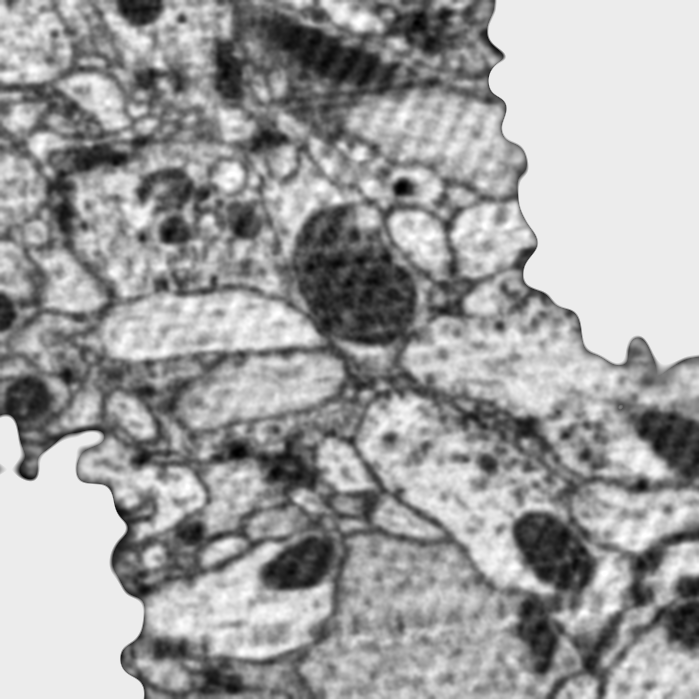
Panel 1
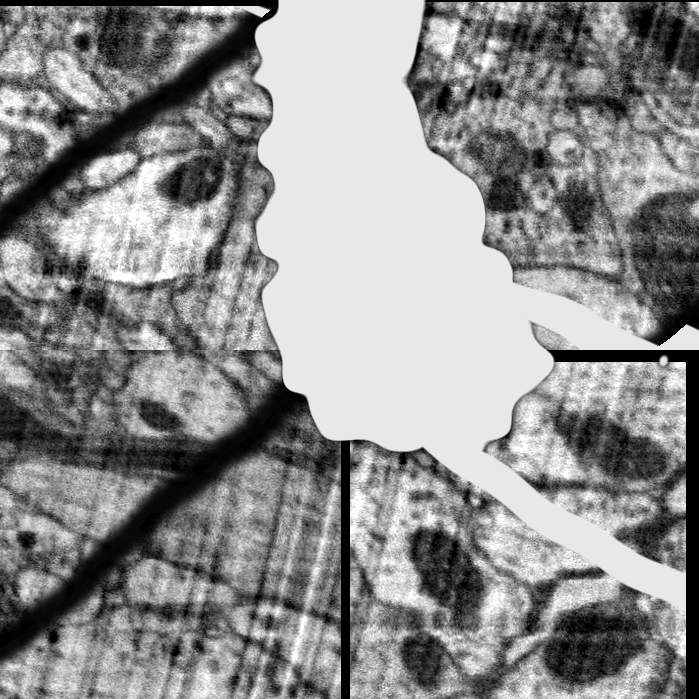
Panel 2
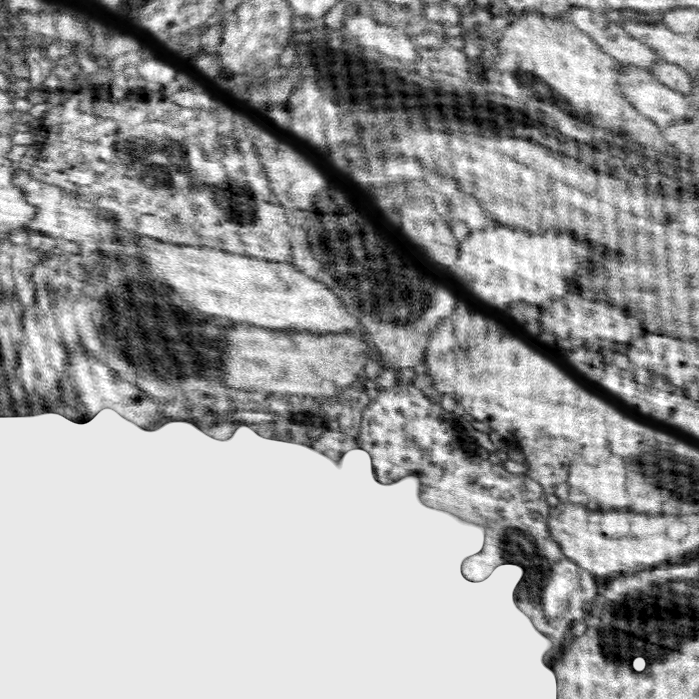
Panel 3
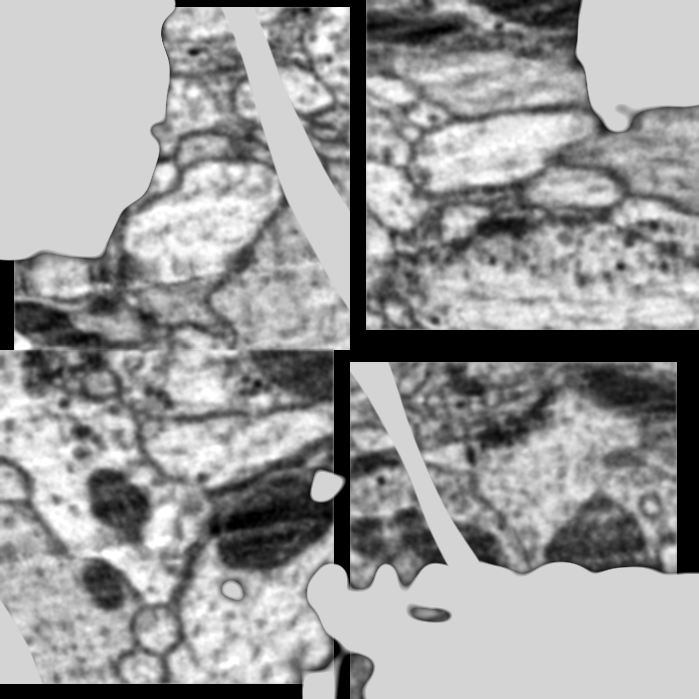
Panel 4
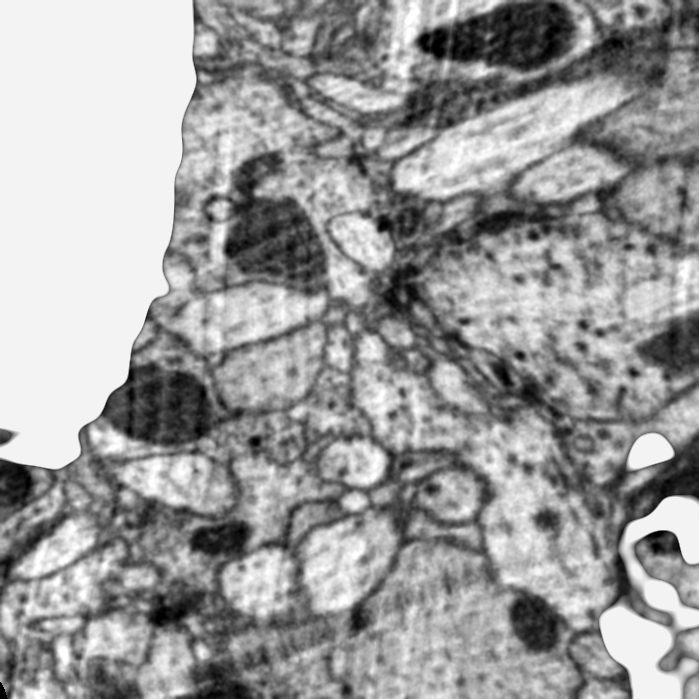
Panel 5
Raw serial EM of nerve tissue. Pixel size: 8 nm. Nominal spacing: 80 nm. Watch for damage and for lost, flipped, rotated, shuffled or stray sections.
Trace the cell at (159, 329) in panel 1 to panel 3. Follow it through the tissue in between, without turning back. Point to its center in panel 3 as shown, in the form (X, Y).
(261, 292)

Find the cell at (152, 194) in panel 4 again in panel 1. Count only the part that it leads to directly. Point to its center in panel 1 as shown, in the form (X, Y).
(223, 549)

